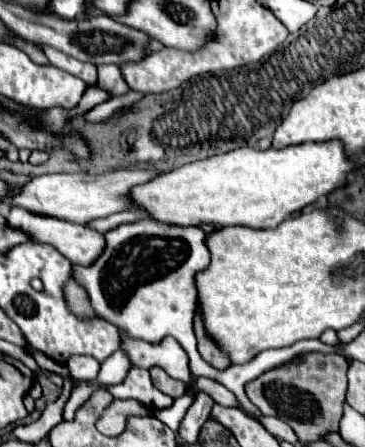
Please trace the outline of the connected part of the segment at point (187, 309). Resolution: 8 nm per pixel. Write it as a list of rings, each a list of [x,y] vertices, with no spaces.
[[[145,218],[109,230],[105,234],[105,252],[101,252],[101,256],[93,264],[89,264],[89,268],[77,268],[77,264],[73,264],[73,278],[89,294],[91,306],[97,316],[115,324],[119,332],[121,328],[125,328],[129,336],[153,340],[153,344],[157,344],[157,340],[163,340],[165,336],[173,336],[189,352],[189,364],[195,376],[207,376],[225,384],[243,408],[259,420],[262,413],[246,396],[245,384],[297,354],[313,350],[325,352],[327,346],[321,340],[301,340],[289,348],[265,350],[239,368],[229,366],[229,370],[223,372],[211,368],[197,352],[197,338],[193,330],[193,318],[197,308],[197,292],[193,278],[195,272],[203,270],[207,264],[209,252],[205,248],[205,232],[201,228],[163,226]]]

